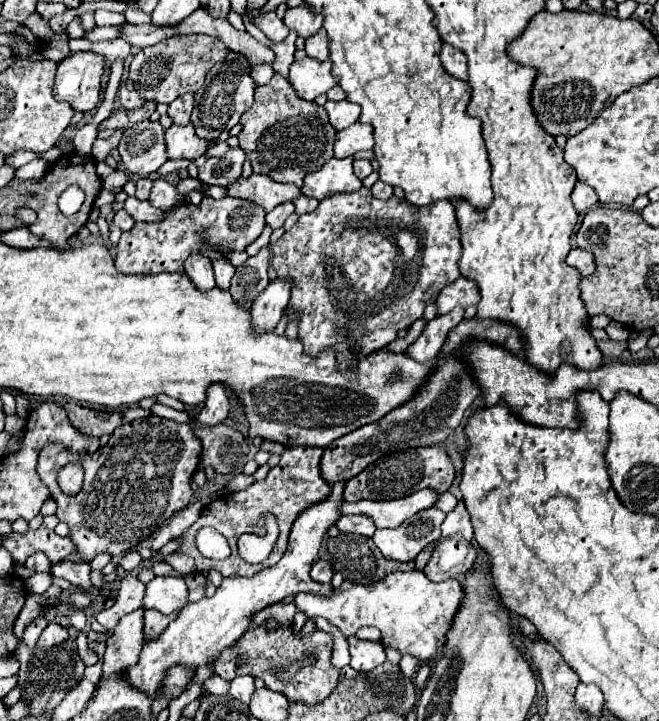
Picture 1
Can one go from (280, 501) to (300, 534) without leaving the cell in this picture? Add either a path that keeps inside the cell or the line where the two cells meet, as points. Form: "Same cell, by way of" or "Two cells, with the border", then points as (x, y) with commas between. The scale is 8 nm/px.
Two cells, with the border (283, 556), (287, 550), (288, 536), (295, 519), (298, 518), (299, 513), (303, 512), (303, 509), (314, 504)

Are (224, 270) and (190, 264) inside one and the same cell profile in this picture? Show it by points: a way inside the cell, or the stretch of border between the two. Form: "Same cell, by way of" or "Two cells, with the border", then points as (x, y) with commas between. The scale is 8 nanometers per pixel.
Two cells, with the border (213, 258), (212, 266), (214, 269), (216, 286)

